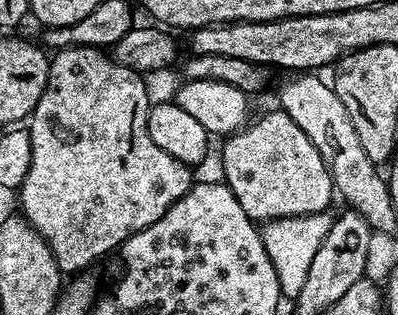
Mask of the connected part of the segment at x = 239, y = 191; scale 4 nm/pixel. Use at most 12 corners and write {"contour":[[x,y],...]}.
{"contour":[[279,109],[227,136],[222,179],[253,221],[334,200],[310,137]]}

